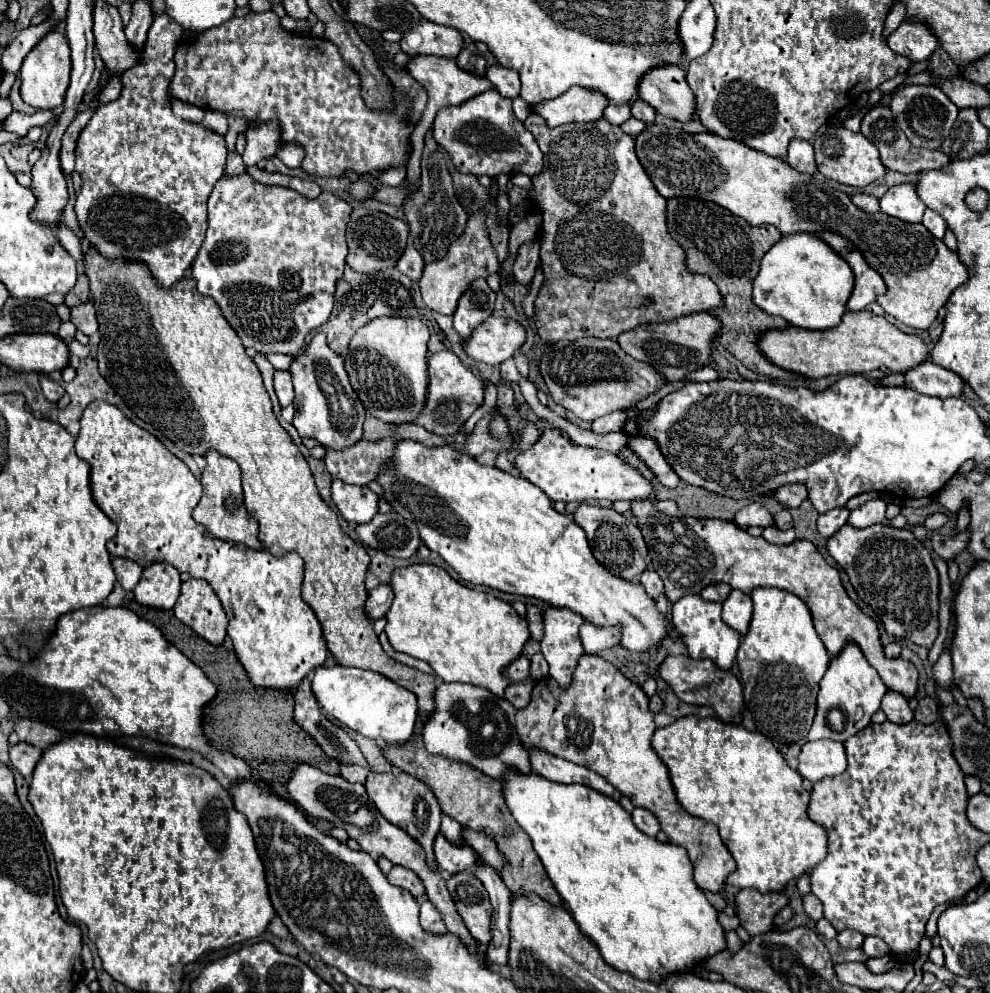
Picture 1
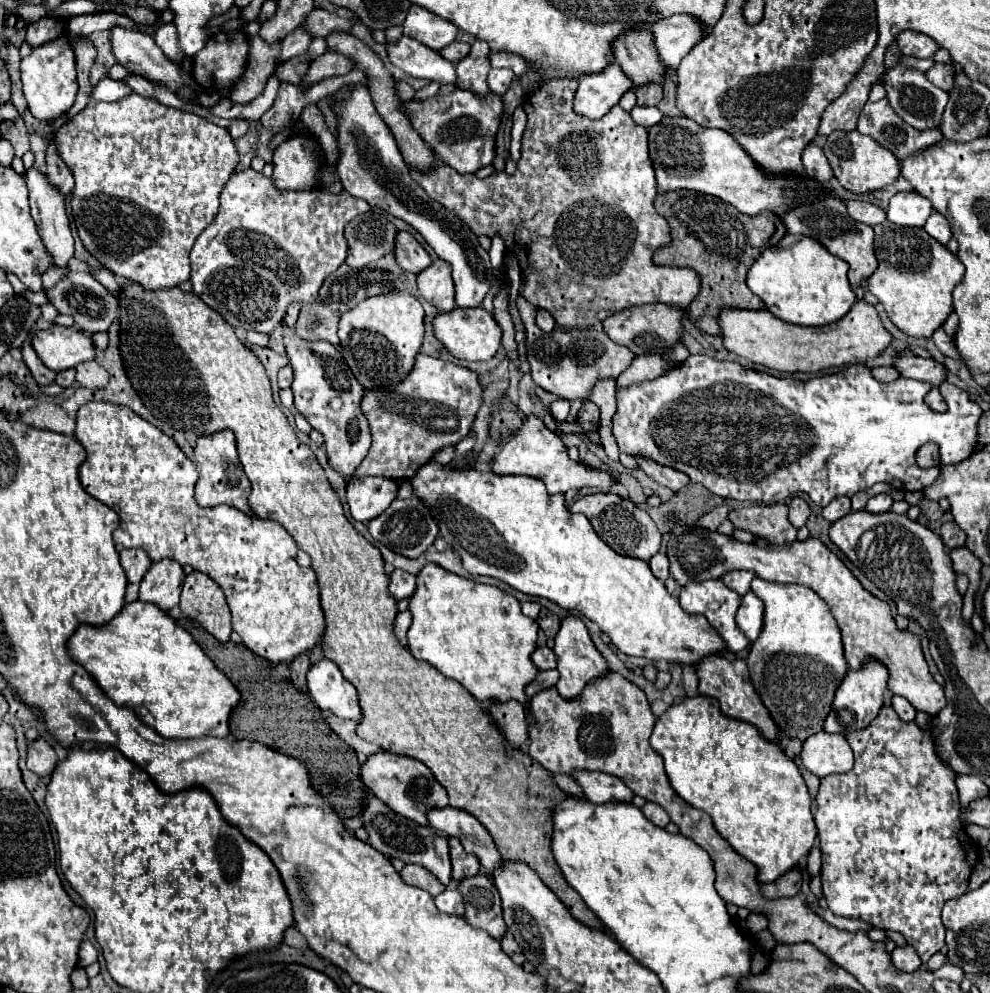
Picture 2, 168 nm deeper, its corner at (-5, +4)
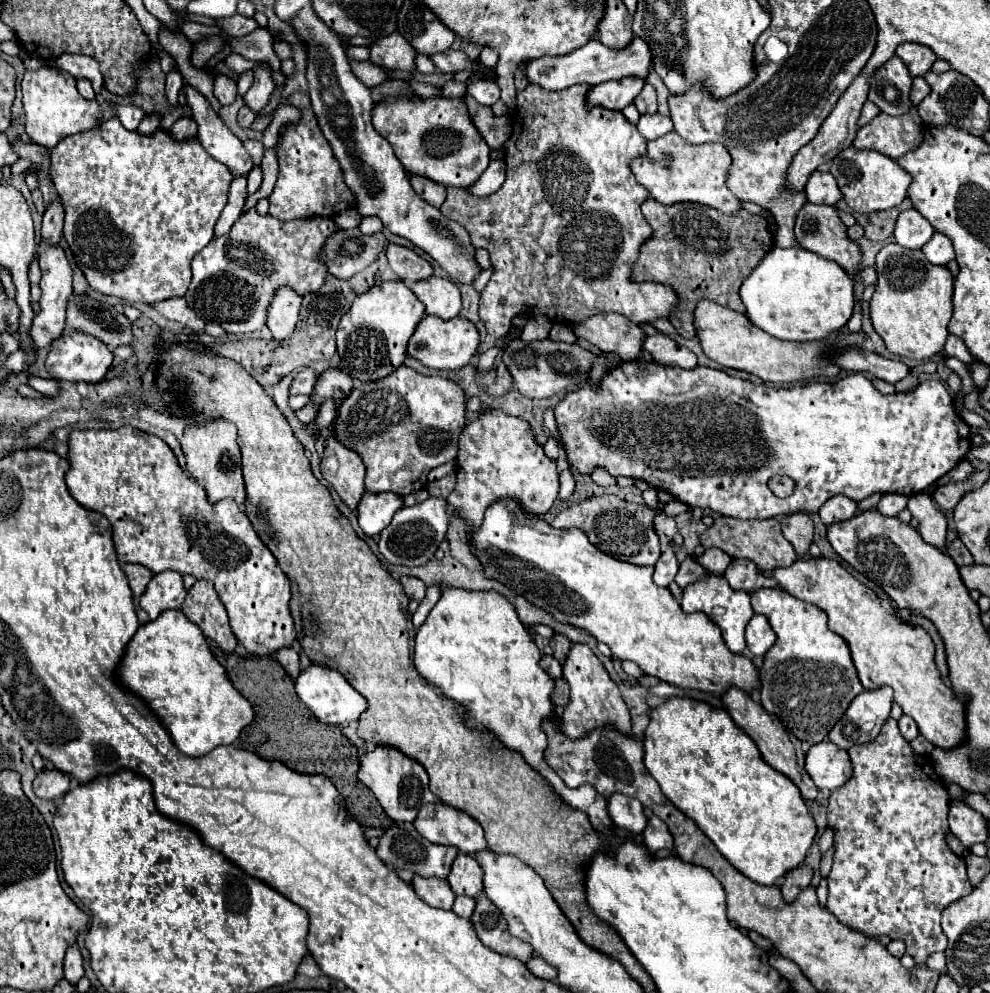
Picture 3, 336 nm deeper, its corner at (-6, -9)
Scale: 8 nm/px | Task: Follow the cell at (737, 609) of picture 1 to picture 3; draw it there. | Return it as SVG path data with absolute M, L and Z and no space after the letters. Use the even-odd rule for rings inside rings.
M755 614L745 630L745 640L747 640L747 648L755 654L755 656L763 656L767 652L767 648L775 642L775 632L771 632L771 626L767 624L767 618L761 614Z

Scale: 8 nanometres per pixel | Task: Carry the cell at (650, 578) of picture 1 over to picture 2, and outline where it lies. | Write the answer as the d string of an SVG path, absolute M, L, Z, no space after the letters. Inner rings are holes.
M656 553L650 561L648 561L652 573L660 579L660 581L666 581L668 579L668 567L670 567L670 561L666 559L666 553Z

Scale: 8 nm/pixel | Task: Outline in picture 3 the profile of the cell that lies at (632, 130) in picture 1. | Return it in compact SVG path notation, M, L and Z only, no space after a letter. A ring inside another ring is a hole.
M643 114L637 122L637 128L645 140L655 140L673 130L673 122L669 116L661 114Z

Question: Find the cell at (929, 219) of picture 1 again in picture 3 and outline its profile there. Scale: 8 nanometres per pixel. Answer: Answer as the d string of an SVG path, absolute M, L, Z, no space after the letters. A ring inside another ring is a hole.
M935 232L933 238L923 246L923 254L927 256L929 262L933 262L933 264L943 264L943 266L945 266L949 260L955 258L951 240L949 240L945 234L939 234L939 232Z

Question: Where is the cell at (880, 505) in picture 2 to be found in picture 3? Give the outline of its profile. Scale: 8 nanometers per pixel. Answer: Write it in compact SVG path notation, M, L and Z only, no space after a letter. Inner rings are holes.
M881 496L877 510L883 516L897 516L907 506L907 496Z

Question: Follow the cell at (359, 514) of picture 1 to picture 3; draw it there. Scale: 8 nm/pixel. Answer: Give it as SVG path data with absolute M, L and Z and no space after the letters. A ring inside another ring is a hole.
M365 492L359 506L357 506L357 520L361 530L367 536L377 536L383 528L389 526L393 514L403 508L403 498L391 492L371 494Z

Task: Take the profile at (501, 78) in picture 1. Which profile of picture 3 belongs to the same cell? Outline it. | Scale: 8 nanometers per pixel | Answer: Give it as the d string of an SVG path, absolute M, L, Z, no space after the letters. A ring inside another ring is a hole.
M473 82L467 86L467 92L479 102L479 104L485 104L485 106L491 106L499 100L499 86L497 82Z

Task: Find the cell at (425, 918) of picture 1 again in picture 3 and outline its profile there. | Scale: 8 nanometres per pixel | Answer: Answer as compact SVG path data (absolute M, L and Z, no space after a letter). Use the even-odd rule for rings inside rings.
M457 896L457 898L455 898L455 904L453 904L451 910L453 910L459 918L469 920L473 908L475 908L475 898L471 898L471 896Z

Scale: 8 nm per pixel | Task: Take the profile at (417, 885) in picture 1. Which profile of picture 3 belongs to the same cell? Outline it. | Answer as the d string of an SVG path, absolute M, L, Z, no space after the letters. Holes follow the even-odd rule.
M415 876L411 880L411 886L415 894L429 906L451 910L451 904L455 900L455 894L451 892L451 886L447 880L435 880L435 878L421 878Z

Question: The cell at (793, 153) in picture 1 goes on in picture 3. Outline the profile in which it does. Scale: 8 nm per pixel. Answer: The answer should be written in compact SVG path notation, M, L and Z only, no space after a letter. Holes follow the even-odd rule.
M811 172L807 186L805 186L807 200L813 204L837 204L841 200L841 192L837 188L837 180L831 176L831 172Z

